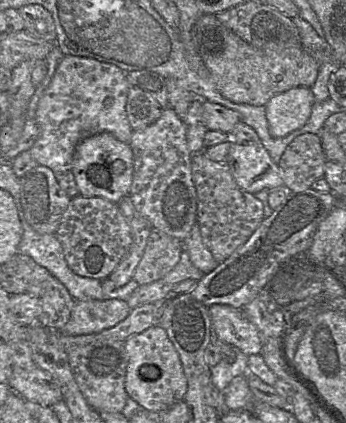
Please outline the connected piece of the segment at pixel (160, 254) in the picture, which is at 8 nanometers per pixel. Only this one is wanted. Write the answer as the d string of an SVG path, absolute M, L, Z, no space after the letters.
M153 228L133 279L143 285L163 278L179 262L183 248L183 241Z

